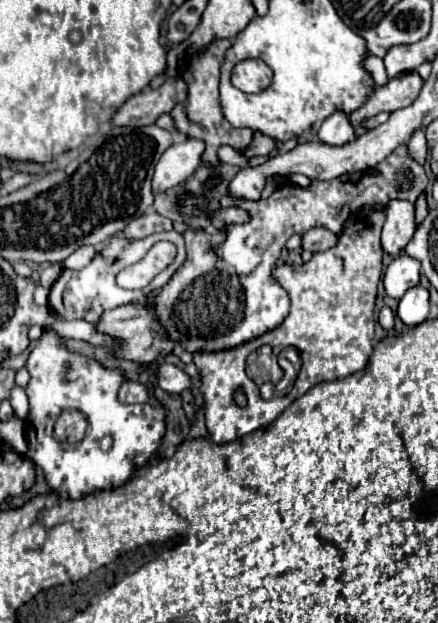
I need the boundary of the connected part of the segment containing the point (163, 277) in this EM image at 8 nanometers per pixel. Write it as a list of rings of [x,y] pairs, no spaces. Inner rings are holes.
[[[172,229],[172,231],[162,231],[162,233],[152,233],[152,235],[144,237],[144,239],[132,239],[132,241],[126,241],[124,237],[112,237],[112,239],[108,239],[108,241],[104,243],[104,247],[96,253],[96,257],[92,259],[90,265],[86,265],[84,269],[78,269],[78,271],[64,269],[64,271],[60,273],[60,277],[56,279],[56,283],[54,283],[52,289],[50,289],[48,305],[50,305],[50,309],[54,311],[56,317],[66,319],[66,321],[68,321],[68,319],[80,319],[80,317],[82,317],[82,319],[92,317],[92,321],[98,321],[100,315],[102,315],[106,309],[110,309],[110,305],[124,305],[124,303],[130,303],[130,301],[132,301],[132,303],[134,303],[134,301],[142,301],[142,299],[146,299],[150,293],[156,293],[156,289],[164,287],[164,285],[170,281],[170,277],[172,277],[172,275],[176,273],[176,269],[184,263],[184,259],[186,259],[184,237],[182,237],[182,233],[178,233],[178,231],[174,231],[174,229]],[[162,239],[166,239],[166,241],[170,241],[170,243],[176,245],[178,255],[176,255],[174,263],[168,265],[162,273],[158,273],[158,275],[150,281],[150,285],[144,287],[144,289],[128,291],[128,289],[118,287],[116,281],[114,281],[116,275],[118,275],[124,267],[138,263],[138,261],[148,253],[148,249],[150,249],[154,243],[162,241]]]

